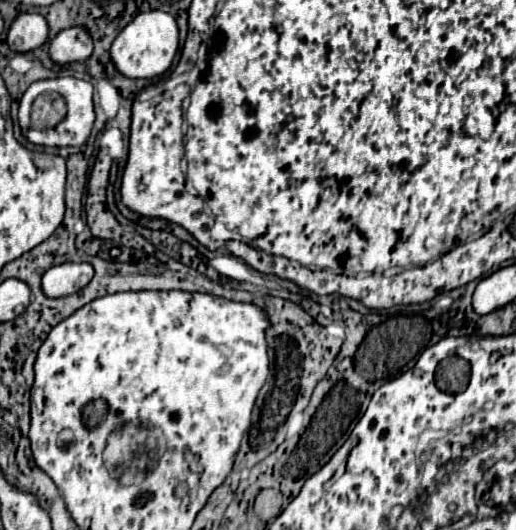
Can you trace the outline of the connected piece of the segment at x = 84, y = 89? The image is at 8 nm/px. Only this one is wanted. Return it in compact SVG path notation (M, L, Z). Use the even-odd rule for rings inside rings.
M58 76L58 78L48 78L48 80L38 80L34 84L28 86L28 90L24 92L22 100L20 100L20 110L18 110L18 120L20 120L20 126L22 126L22 132L24 136L32 142L32 144L40 144L40 146L80 146L88 140L90 136L90 130L92 130L92 124L94 124L94 104L92 104L92 84L88 80L78 80L74 76ZM42 92L58 92L64 100L66 100L66 106L68 106L68 114L66 118L50 128L50 130L36 130L32 128L30 124L30 106L34 102L34 98Z

